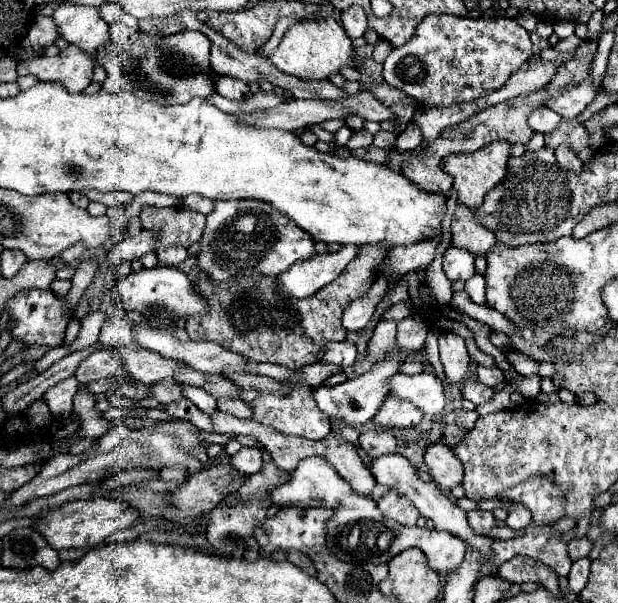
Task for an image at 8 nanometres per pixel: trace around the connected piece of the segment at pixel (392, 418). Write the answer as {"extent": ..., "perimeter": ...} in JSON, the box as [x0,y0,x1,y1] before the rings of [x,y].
{"extent":[373,396,423,428],"perimeter":[[[391,396],[385,400],[385,404],[379,408],[373,420],[387,428],[411,428],[411,426],[417,426],[421,418],[423,418],[423,412],[419,412],[415,404],[411,404],[409,400],[399,400]]]}

